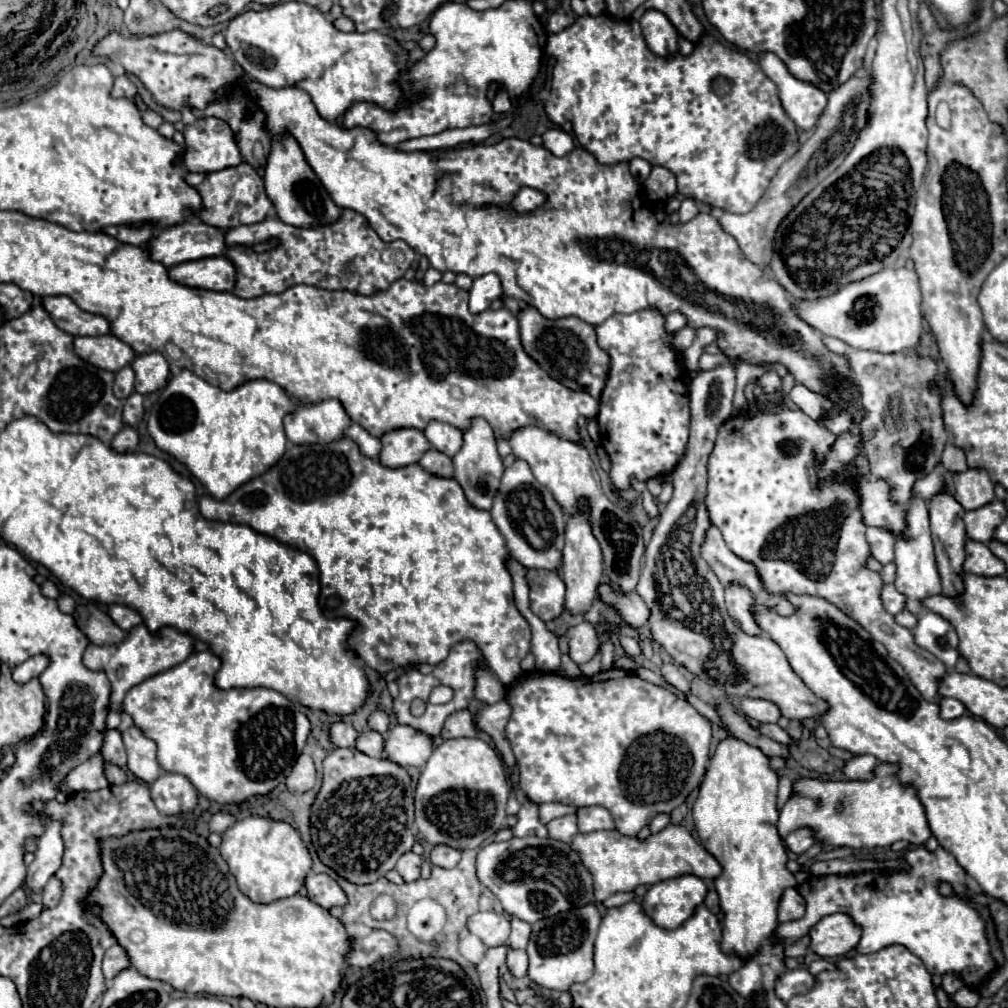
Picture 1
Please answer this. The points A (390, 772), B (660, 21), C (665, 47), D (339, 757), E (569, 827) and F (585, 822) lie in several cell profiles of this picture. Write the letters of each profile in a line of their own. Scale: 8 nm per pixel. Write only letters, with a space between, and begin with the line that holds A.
A D
B C
E
F

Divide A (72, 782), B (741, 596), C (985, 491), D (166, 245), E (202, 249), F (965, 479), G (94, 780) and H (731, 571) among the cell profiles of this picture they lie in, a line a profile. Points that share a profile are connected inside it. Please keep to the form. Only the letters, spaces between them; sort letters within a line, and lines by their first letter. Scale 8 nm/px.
A G
B
C F
D E
H

